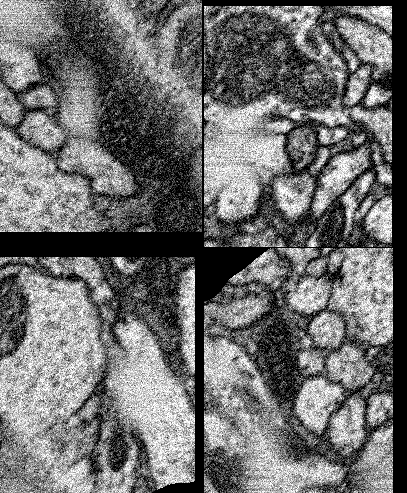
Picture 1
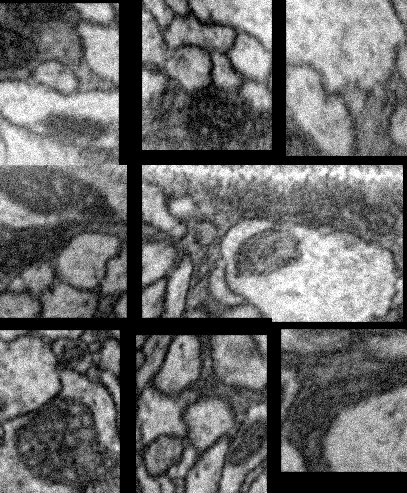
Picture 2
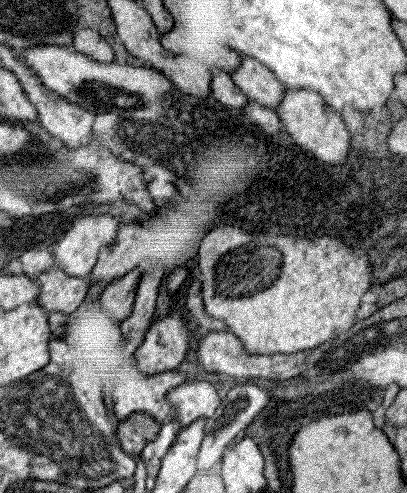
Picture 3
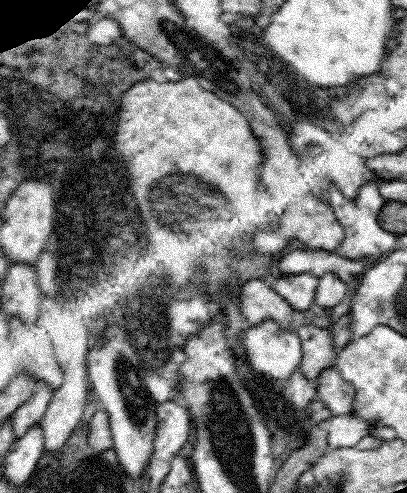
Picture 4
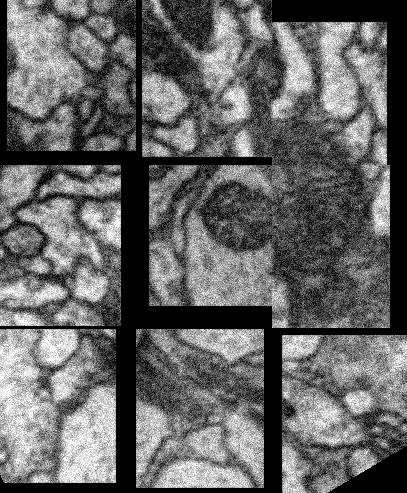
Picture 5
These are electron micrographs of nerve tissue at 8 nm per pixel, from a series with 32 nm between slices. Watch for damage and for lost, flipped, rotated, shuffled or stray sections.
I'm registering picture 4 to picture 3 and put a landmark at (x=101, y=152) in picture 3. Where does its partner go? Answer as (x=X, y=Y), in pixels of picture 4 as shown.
(x=186, y=380)

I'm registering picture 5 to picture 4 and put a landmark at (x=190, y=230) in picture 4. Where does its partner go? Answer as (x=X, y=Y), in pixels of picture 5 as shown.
(x=233, y=194)

